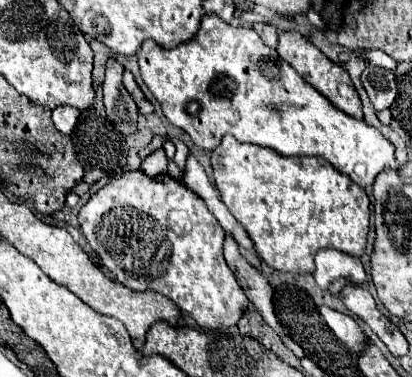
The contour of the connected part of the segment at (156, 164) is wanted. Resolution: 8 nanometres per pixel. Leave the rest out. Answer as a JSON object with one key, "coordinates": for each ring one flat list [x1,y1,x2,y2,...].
{"coordinates":[[157,149,151,155,147,155,145,161,143,161,143,171,147,175,167,173,167,155,165,155,165,149]]}

